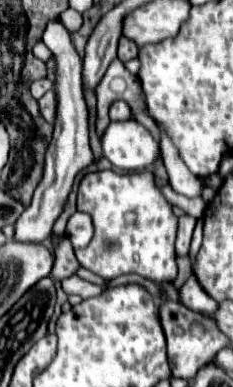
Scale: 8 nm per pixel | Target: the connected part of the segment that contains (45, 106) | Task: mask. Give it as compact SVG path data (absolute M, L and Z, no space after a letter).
M48 91L42 99L38 99L38 109L48 123L54 123L54 115L56 115L56 95L54 95L54 91Z

